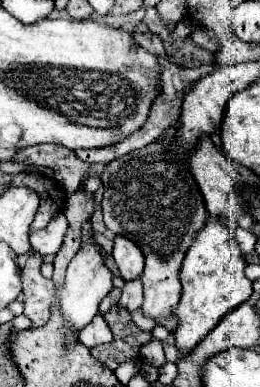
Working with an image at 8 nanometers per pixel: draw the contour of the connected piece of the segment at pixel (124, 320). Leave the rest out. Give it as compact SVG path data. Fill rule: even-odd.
M119 305L111 307L109 325L111 325L113 341L91 347L91 355L95 355L95 359L99 359L99 363L103 363L103 367L107 367L109 371L115 371L121 363L139 357L141 345L153 341L153 335L141 331L133 323L131 313Z

